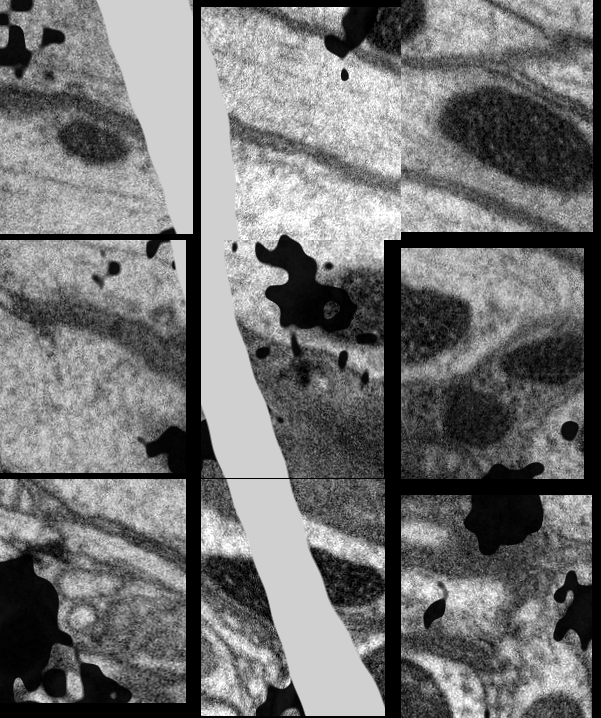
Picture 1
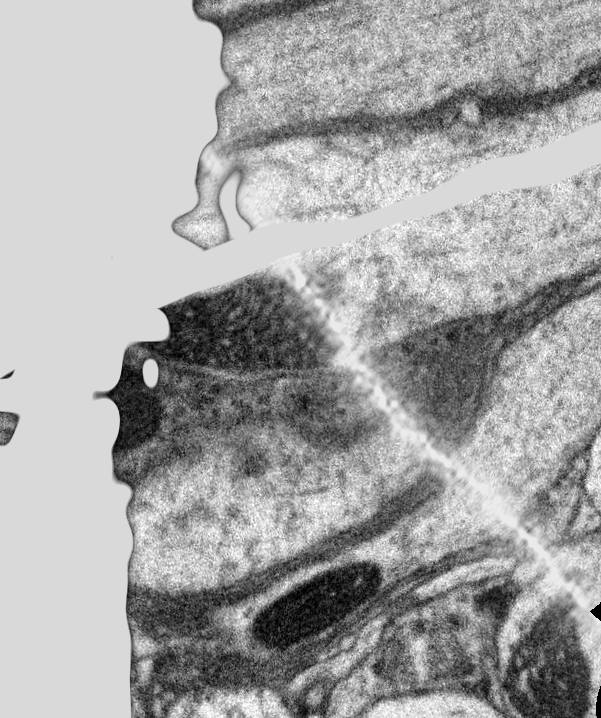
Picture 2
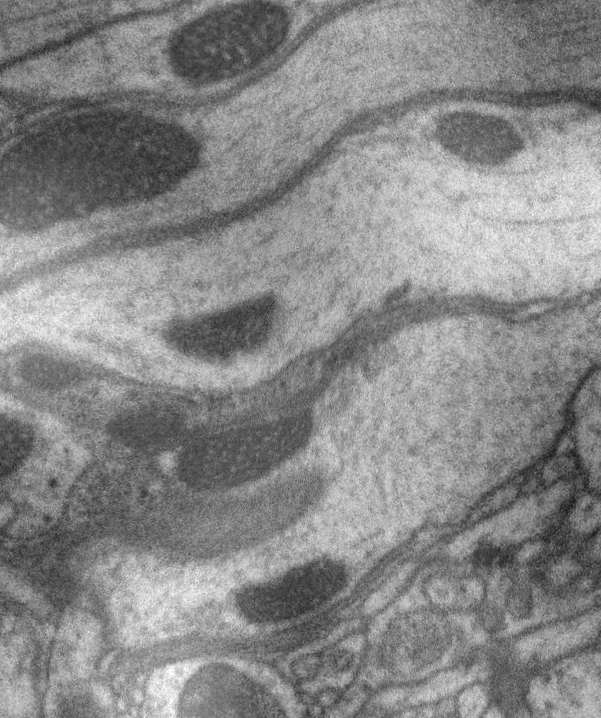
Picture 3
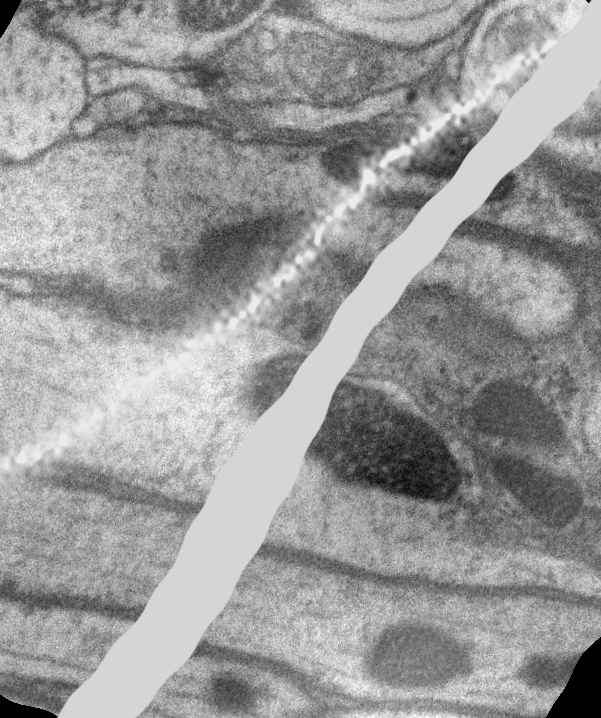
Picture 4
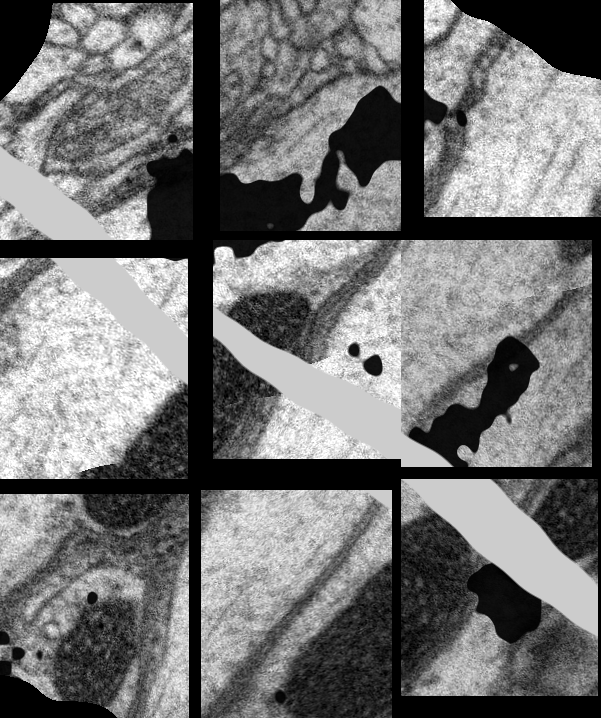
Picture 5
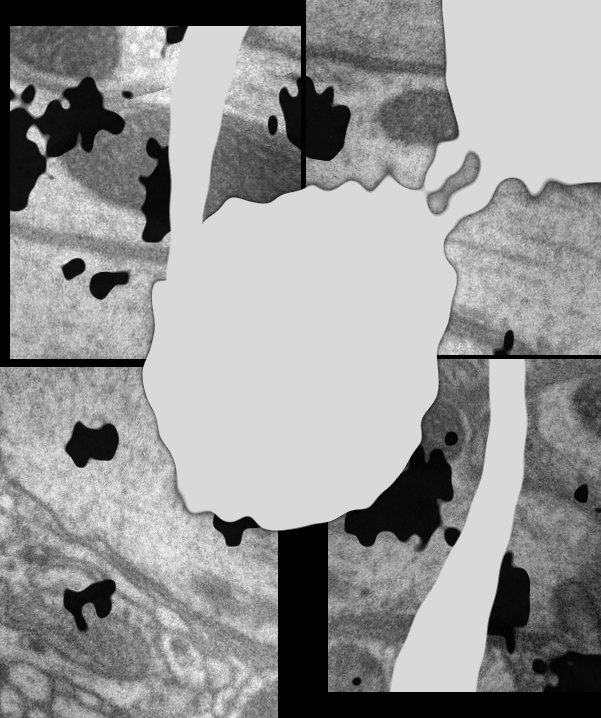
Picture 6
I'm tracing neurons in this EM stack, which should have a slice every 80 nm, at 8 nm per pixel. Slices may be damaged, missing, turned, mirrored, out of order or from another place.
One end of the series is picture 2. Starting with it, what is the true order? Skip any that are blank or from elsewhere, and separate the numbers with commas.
2, 4, 1, 3, 6, 5

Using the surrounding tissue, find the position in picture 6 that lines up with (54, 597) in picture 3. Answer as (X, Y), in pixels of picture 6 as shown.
(593, 568)

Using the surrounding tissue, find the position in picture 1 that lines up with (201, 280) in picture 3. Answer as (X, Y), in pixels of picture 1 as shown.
(421, 260)

